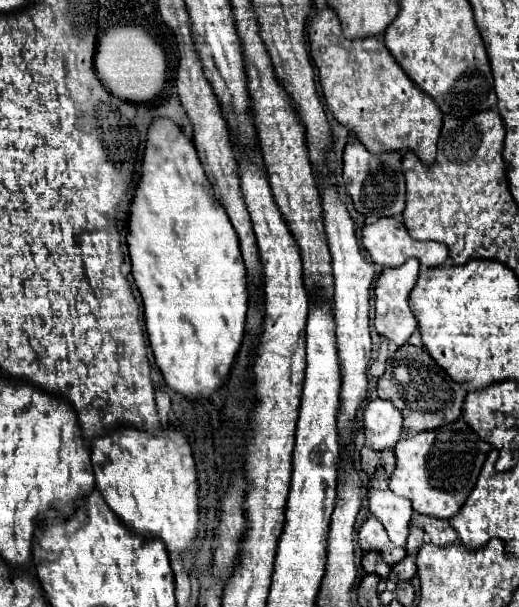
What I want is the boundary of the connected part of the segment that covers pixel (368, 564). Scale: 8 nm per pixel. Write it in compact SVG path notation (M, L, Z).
M370 551L364 555L362 559L362 567L366 573L376 573L376 567L378 567L378 561L380 561L380 553L378 551Z

